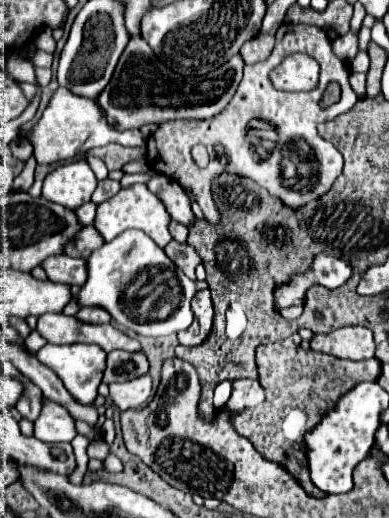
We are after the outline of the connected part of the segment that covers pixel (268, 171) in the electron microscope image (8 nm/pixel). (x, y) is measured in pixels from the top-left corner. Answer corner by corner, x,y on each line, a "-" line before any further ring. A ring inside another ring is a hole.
282,24
276,32
276,46
272,56
266,62
258,62
252,66
244,66
244,78
230,100
230,104
216,116
208,120
168,120
158,124
158,130
148,138
148,150
146,150
146,162
154,172
160,172
164,176
170,176
186,192
192,192
196,202
200,204
206,220
218,222
220,214
212,202
210,192
210,180
216,178
222,172
240,174
246,178
252,178
262,188
266,188
272,196
280,198
290,208
302,208
310,200
320,198
326,194
334,180
342,172
342,154
334,148
334,144
326,142
316,126
320,122
334,120
336,116
348,112
358,96
352,90
350,82
350,70
344,60
340,60
332,52
332,42
324,28
306,26
306,24
-
294,52
304,52
320,62
320,86
312,92
280,92
272,90
268,72
276,68
282,58
-
330,82
338,82
342,86
342,98
338,104
334,104
334,110
322,110
320,98
-
250,120
264,120
276,126
276,146
264,146
260,138
250,138
-
194,144
204,144
210,154
210,164
206,168
196,168
190,148

